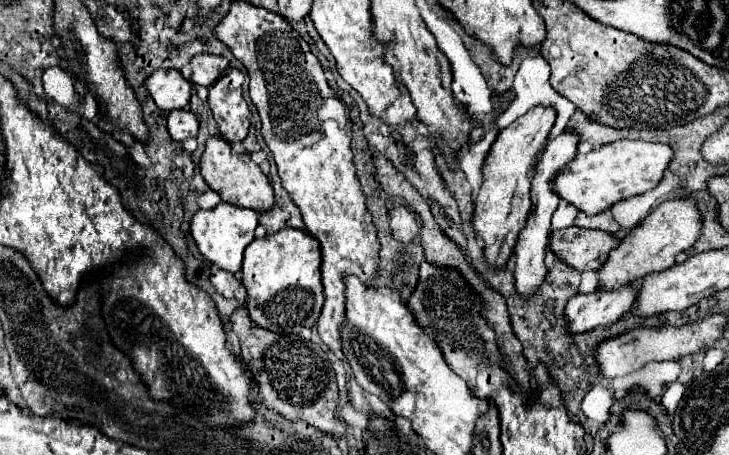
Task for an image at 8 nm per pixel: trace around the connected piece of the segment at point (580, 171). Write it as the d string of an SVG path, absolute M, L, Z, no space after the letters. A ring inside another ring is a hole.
M619 140L619 142L599 146L587 154L577 154L565 166L565 170L561 170L553 178L551 184L559 198L563 198L565 202L573 204L577 210L591 216L609 210L619 200L655 188L661 182L669 162L671 162L671 150L665 144Z

